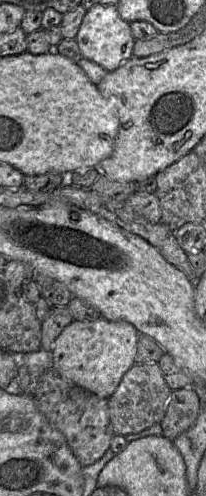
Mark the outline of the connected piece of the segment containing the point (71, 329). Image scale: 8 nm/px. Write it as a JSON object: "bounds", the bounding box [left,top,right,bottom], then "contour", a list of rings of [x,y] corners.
{"bounds":[52,317,139,399],"contour":[[[103,317],[95,321],[73,320],[53,343],[52,367],[66,380],[100,398],[108,399],[117,389],[124,374],[135,364],[139,334],[137,329],[126,321],[109,321]]]}

